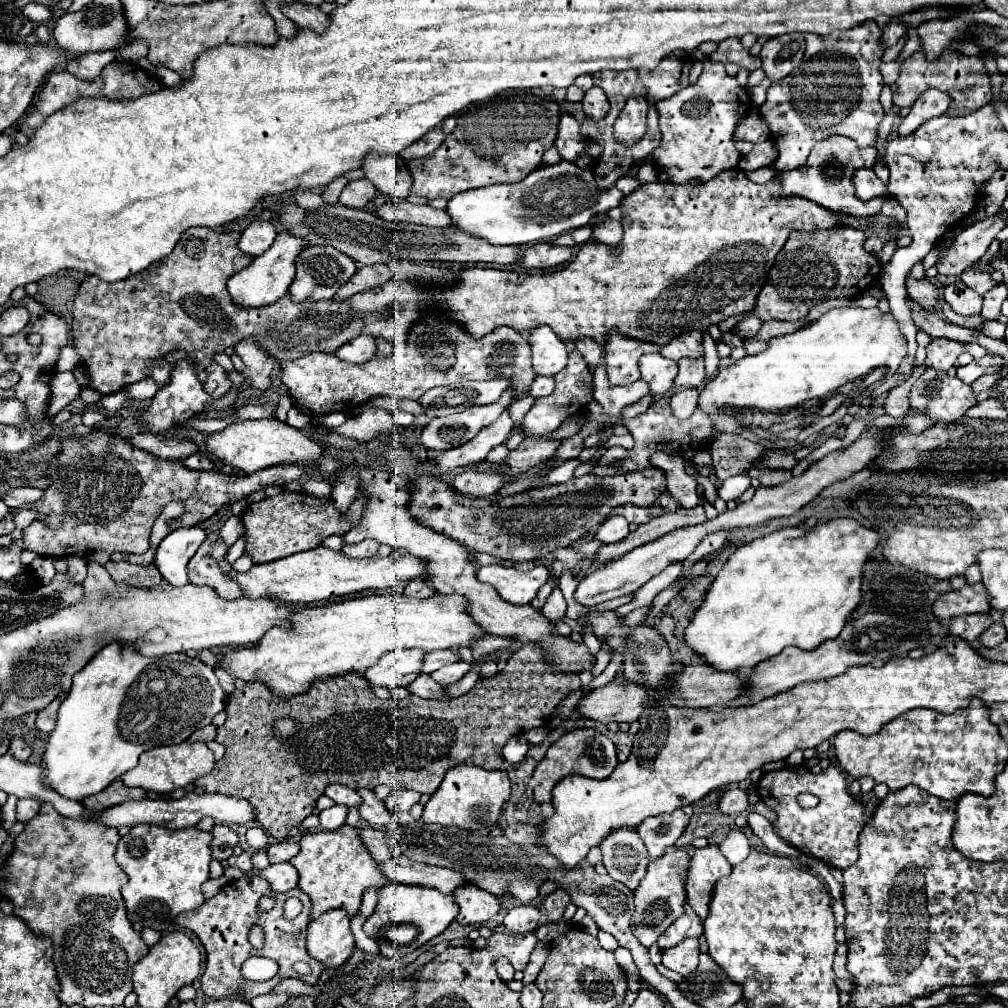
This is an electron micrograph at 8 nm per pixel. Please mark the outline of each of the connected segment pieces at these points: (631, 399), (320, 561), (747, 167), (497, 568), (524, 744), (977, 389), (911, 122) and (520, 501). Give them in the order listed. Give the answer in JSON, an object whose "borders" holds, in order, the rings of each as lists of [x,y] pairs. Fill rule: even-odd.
{"borders":[[[[603,353],[598,369],[594,371],[594,399],[598,399],[606,415],[622,419],[622,409],[626,405],[636,403],[640,397],[648,393],[650,393],[649,385],[642,379],[627,386],[612,387],[607,378],[605,354]]],[[[324,545],[294,553],[280,561],[262,563],[252,567],[248,573],[230,571],[230,577],[244,589],[244,593],[252,599],[256,597],[276,597],[286,603],[320,603],[332,597],[344,597],[360,591],[398,591],[406,583],[414,579],[426,577],[428,561],[416,555],[390,555],[390,557],[370,557],[370,559],[352,559],[342,551],[332,551]]],[[[770,141],[764,143],[756,143],[754,149],[740,159],[740,169],[742,171],[754,171],[758,167],[768,167],[772,165],[776,159],[776,147]]],[[[500,563],[480,567],[480,583],[490,583],[498,595],[514,605],[528,605],[538,589],[550,579],[550,573],[544,565],[536,565],[530,571],[520,571],[516,567],[504,567]]],[[[516,735],[504,745],[502,757],[506,763],[520,763],[524,759],[526,751],[528,751],[528,739],[524,735]]],[[[1000,372],[990,375],[983,375],[978,378],[972,385],[971,388],[974,394],[977,396],[981,392],[989,390],[997,382],[1000,376]]],[[[928,89],[928,91],[924,91],[924,93],[916,99],[916,103],[912,105],[910,113],[902,119],[902,123],[900,123],[900,127],[898,127],[898,133],[900,133],[902,137],[914,133],[924,121],[946,113],[948,107],[950,107],[950,103],[952,103],[952,97],[950,97],[948,93],[942,93],[942,91],[938,91],[938,89]]],[[[648,467],[644,471],[630,471],[624,475],[610,475],[610,477],[596,477],[590,473],[584,477],[574,477],[562,485],[528,489],[510,497],[502,497],[496,503],[492,503],[490,499],[468,499],[466,495],[460,495],[460,491],[444,483],[438,475],[420,473],[414,475],[412,479],[414,481],[410,485],[408,511],[418,523],[424,523],[426,527],[440,531],[442,535],[456,539],[466,549],[484,551],[510,563],[530,563],[550,555],[558,547],[570,547],[574,541],[582,539],[586,533],[596,529],[616,507],[628,503],[636,507],[650,507],[652,503],[656,503],[658,495],[662,495],[666,489],[666,473],[658,467]]]]}

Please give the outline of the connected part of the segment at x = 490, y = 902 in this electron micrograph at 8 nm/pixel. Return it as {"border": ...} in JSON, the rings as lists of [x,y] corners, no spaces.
{"border":[[[476,885],[458,887],[454,897],[460,905],[460,913],[456,917],[460,925],[480,925],[500,911],[498,897]]]}

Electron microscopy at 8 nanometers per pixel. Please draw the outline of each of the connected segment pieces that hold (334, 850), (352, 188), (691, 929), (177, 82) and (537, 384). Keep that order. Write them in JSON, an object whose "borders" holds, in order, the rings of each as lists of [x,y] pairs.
{"borders":[[[[342,825],[336,831],[304,833],[300,839],[300,853],[292,857],[290,863],[300,871],[298,887],[312,901],[312,915],[310,915],[312,919],[330,909],[346,909],[348,915],[354,917],[360,909],[362,893],[368,887],[384,887],[388,883],[378,863],[364,847],[358,829],[350,825]]],[[[364,177],[364,179],[358,179],[358,181],[350,181],[344,187],[344,191],[340,195],[340,203],[348,205],[348,207],[360,207],[362,209],[362,207],[366,207],[366,203],[370,199],[374,199],[374,195],[376,195],[374,183]]],[[[686,905],[686,911],[682,917],[678,917],[658,939],[658,945],[662,951],[668,947],[674,947],[676,943],[682,943],[688,937],[700,937],[702,935],[702,919],[692,911],[692,907]]],[[[156,67],[156,75],[160,77],[160,81],[166,85],[166,87],[180,87],[182,85],[182,79],[170,71],[170,69],[164,69],[164,67]]],[[[536,377],[530,387],[530,395],[534,397],[546,397],[552,391],[554,391],[554,377]]]]}

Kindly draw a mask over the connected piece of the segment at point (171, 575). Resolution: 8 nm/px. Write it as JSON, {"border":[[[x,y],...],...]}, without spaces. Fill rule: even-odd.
{"border":[[[202,527],[174,529],[166,539],[162,539],[156,551],[154,565],[170,585],[184,587],[190,583],[186,575],[186,565],[204,539],[206,539],[206,531]]]}

